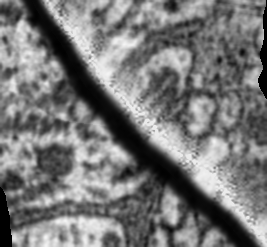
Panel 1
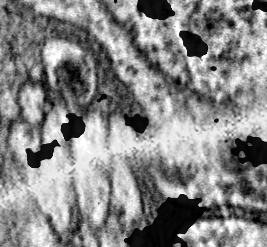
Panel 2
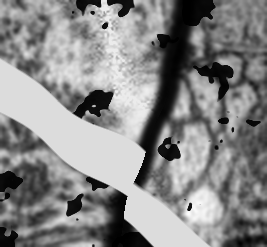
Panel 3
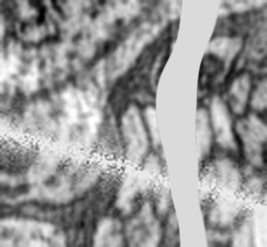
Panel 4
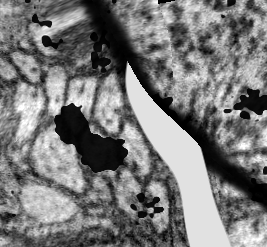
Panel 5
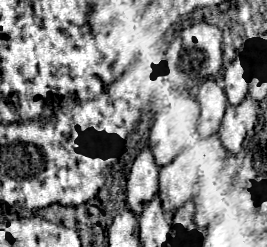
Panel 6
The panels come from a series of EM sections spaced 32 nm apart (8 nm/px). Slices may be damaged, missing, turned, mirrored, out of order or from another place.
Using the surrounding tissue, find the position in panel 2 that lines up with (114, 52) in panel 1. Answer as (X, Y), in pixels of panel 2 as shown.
(116, 44)

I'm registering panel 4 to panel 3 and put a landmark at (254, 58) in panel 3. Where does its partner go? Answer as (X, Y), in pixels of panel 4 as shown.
(261, 86)

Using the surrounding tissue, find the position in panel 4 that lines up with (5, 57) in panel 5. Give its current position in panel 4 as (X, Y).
(256, 78)

